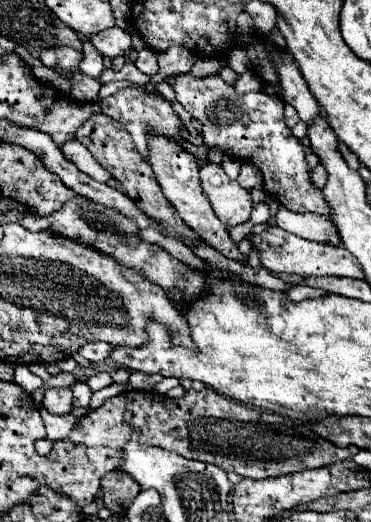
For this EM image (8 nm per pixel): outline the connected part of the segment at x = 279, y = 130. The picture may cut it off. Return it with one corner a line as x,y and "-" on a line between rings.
179,73
167,77
175,91
175,99
197,119
203,127
199,135
207,147
217,147
223,155
233,159
243,159
257,165
263,173
263,187
269,195
273,195
283,207
295,213
321,213
329,217
329,205
325,203
319,189
313,189
311,173
305,161
305,147
299,139
291,135
291,129
285,127
283,121
283,103
263,91
237,93
233,85
221,81
217,75
193,77
191,73

